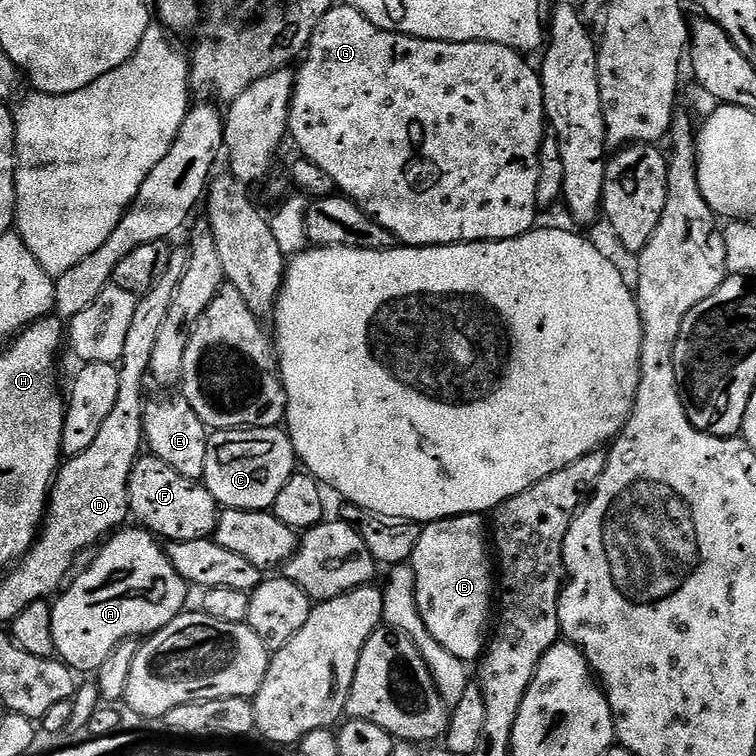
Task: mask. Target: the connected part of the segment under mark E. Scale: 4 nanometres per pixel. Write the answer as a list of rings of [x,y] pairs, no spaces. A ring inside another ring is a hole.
[[[179,395],[164,396],[161,400],[149,399],[144,406],[144,439],[146,448],[157,456],[170,470],[178,470],[182,478],[203,481],[206,470],[206,450],[210,429],[194,414],[190,402]]]

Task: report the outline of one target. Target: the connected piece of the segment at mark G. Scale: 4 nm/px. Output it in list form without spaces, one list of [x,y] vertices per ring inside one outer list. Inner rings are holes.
[[[340,2],[324,15],[322,22],[318,22],[318,26],[314,26],[314,34],[310,38],[303,60],[304,65],[301,66],[300,72],[298,68],[298,71],[295,73],[296,86],[292,95],[290,118],[288,119],[288,136],[290,140],[293,140],[300,147],[299,155],[303,159],[314,162],[314,166],[319,166],[321,170],[326,170],[326,174],[330,174],[333,185],[343,195],[347,196],[349,200],[355,200],[357,206],[366,215],[374,218],[374,222],[378,222],[378,226],[386,226],[386,230],[390,230],[390,234],[394,234],[401,245],[411,246],[413,248],[433,248],[435,244],[473,244],[479,240],[513,240],[522,234],[533,231],[537,227],[538,221],[536,221],[536,215],[538,215],[538,209],[536,206],[536,195],[538,194],[538,158],[540,157],[540,147],[546,135],[546,117],[544,115],[544,99],[542,98],[540,73],[533,65],[531,68],[524,61],[527,59],[521,53],[515,52],[514,49],[507,48],[501,44],[491,44],[490,42],[482,42],[481,40],[478,42],[455,44],[454,42],[442,42],[441,40],[419,40],[413,36],[404,36],[401,32],[387,32],[378,26],[374,26],[374,22],[370,22],[370,18],[366,18],[358,9],[350,7],[346,2]]]

